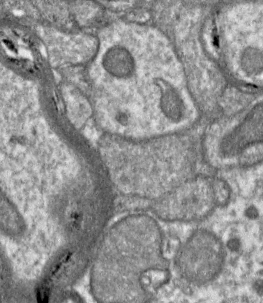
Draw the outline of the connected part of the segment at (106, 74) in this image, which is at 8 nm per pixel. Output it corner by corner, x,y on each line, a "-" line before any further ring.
118,17
94,33
99,41
98,50
85,68
91,85
94,121
102,132
142,142
187,131
198,121
201,111
188,89
184,66
170,39
157,26
152,22
140,24

